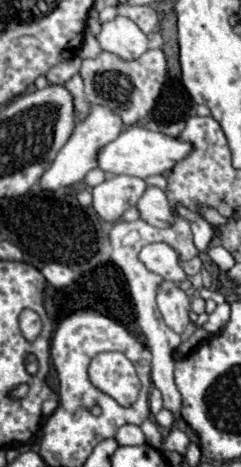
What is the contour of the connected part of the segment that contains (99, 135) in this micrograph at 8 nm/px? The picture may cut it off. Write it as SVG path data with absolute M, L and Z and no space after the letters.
M92 106L90 114L86 120L80 120L70 136L70 140L66 142L66 146L58 152L56 160L52 162L52 166L44 172L44 176L40 178L40 186L44 190L56 192L60 188L68 188L78 184L80 180L84 180L84 176L96 168L96 152L100 152L100 148L104 148L104 144L116 140L116 136L122 132L122 120L108 108L104 106Z

